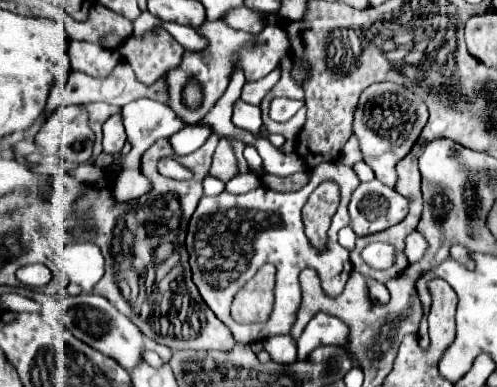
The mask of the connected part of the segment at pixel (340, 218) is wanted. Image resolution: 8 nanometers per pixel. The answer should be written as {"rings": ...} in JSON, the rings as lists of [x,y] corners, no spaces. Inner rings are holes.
{"rings":[[[323,162],[315,170],[311,170],[309,182],[297,192],[275,192],[267,186],[259,186],[247,194],[229,194],[223,192],[219,196],[203,196],[199,206],[189,222],[187,230],[187,252],[189,252],[189,266],[193,272],[193,282],[205,300],[205,304],[215,312],[215,316],[231,328],[235,342],[257,342],[265,340],[275,334],[289,334],[289,328],[295,320],[295,312],[301,302],[299,290],[299,272],[303,268],[315,268],[321,286],[329,296],[337,296],[349,274],[351,274],[351,260],[349,250],[337,242],[337,232],[349,224],[349,198],[351,192],[359,186],[352,167],[343,166],[339,162]],[[325,180],[331,180],[341,190],[341,206],[332,218],[332,223],[327,234],[327,246],[323,250],[315,248],[309,238],[305,236],[301,208],[305,206],[309,194]],[[243,228],[243,232],[241,232]],[[263,264],[275,264],[275,308],[271,318],[263,324],[237,324],[231,314],[231,296],[249,280]],[[225,290],[225,294],[223,294]]]}

